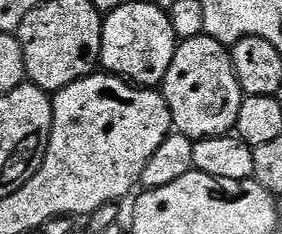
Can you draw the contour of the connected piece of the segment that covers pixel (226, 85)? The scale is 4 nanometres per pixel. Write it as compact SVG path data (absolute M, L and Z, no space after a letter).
M203 35L181 42L172 55L172 67L164 75L160 92L168 103L174 129L185 137L201 139L234 133L244 94L236 79L231 50L216 39Z

